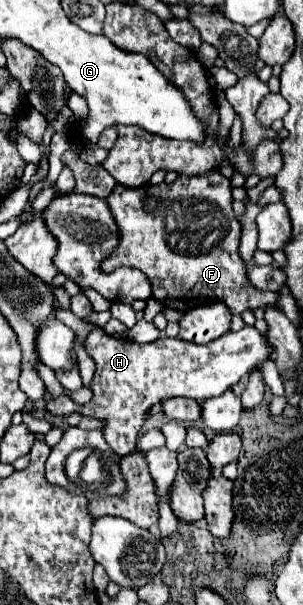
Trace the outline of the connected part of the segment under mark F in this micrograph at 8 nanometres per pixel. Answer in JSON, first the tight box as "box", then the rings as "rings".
{"box":[104,170,276,314],"rings":[[[210,170],[202,176],[178,176],[174,184],[146,184],[142,188],[126,188],[116,186],[114,192],[106,198],[114,220],[118,222],[120,240],[114,252],[104,262],[104,268],[118,268],[130,266],[144,272],[152,284],[152,298],[158,300],[162,306],[188,312],[196,306],[206,302],[224,302],[232,314],[242,314],[252,308],[260,308],[264,304],[274,304],[276,294],[267,290],[262,294],[248,284],[246,268],[242,258],[238,256],[238,238],[240,238],[240,224],[232,212],[232,184],[220,170]]]}

